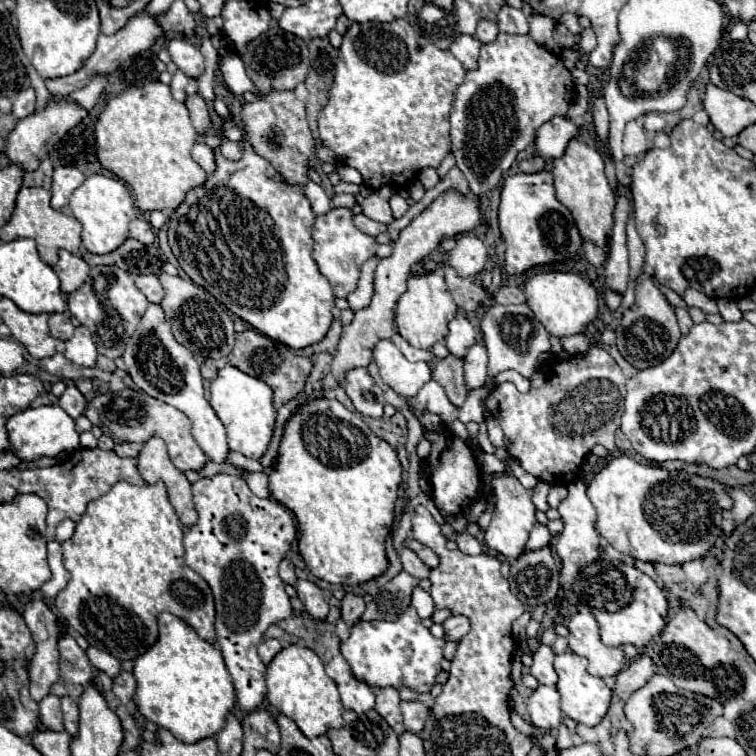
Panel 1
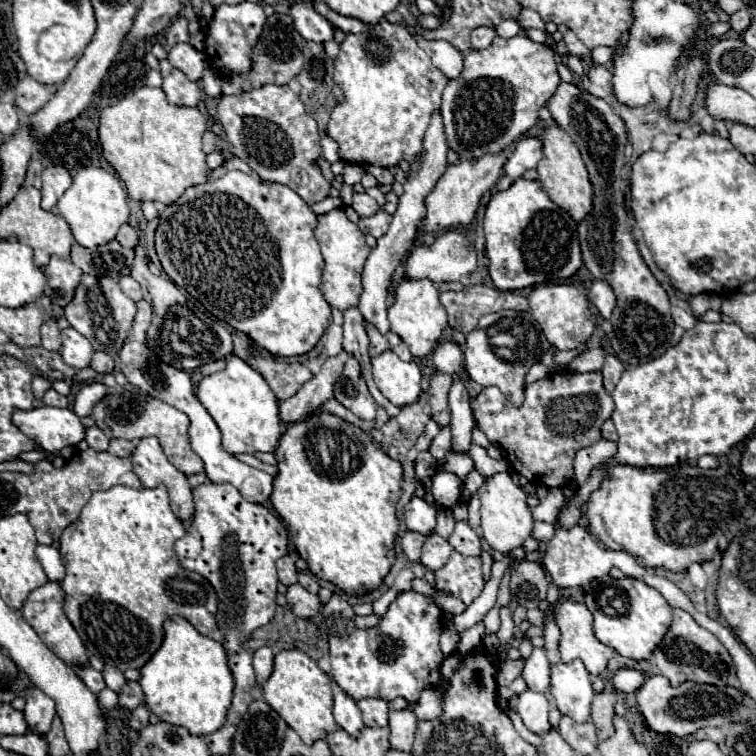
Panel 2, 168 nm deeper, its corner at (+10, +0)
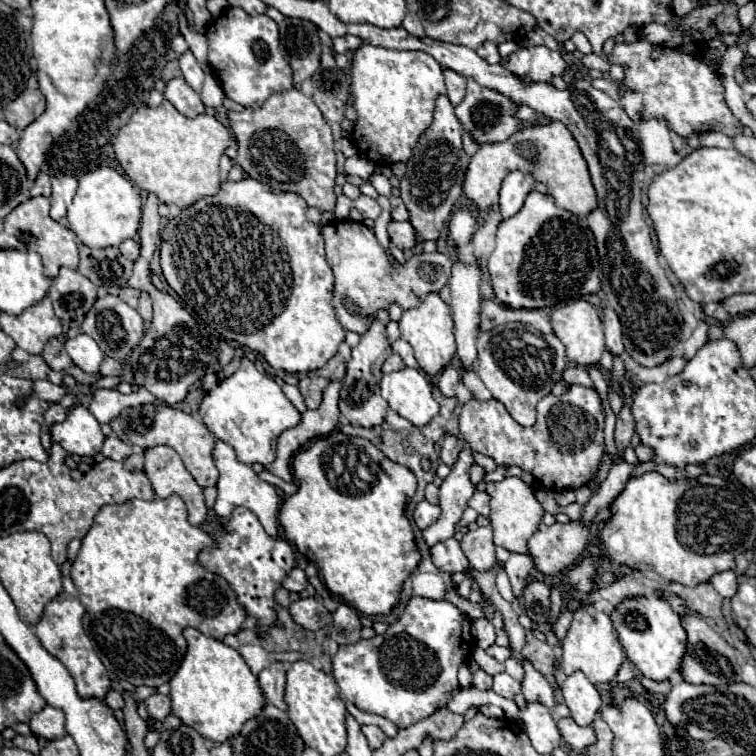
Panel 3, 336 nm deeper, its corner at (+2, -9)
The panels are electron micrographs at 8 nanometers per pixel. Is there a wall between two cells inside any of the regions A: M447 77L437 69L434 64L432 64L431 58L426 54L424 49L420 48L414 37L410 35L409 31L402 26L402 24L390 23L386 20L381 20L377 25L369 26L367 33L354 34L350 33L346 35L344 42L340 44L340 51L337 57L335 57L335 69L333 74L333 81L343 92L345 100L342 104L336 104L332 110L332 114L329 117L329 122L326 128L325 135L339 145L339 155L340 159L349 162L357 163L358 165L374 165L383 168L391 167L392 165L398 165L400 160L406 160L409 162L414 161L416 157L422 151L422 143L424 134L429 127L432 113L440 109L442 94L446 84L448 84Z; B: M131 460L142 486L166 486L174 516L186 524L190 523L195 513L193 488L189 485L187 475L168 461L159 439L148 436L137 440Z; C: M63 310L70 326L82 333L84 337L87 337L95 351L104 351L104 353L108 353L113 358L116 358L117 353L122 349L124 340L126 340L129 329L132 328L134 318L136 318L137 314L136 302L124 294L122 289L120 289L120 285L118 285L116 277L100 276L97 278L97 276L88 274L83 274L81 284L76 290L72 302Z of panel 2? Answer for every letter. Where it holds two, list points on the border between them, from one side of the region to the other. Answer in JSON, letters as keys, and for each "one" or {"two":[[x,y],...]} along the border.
{"A":"one","B":"one","C":"one"}

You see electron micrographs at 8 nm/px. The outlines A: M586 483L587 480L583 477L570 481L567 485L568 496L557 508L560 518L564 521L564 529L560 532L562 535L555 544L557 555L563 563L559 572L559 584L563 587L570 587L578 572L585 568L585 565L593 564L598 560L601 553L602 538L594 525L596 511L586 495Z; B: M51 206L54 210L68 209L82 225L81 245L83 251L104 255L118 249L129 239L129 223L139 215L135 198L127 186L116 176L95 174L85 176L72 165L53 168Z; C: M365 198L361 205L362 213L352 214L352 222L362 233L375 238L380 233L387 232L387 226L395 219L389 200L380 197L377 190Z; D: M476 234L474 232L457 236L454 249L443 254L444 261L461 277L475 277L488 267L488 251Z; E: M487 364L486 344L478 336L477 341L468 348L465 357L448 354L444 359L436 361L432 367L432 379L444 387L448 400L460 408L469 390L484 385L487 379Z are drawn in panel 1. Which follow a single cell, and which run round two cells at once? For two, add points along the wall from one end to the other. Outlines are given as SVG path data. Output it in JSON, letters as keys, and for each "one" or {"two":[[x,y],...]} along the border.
{"A":"one","B":{"two":[[86,176],[71,193],[67,207]]},"C":{"two":[[361,213],[373,220],[382,222],[386,226]]},"D":"one","E":{"two":[[463,358],[463,379],[468,390]]}}

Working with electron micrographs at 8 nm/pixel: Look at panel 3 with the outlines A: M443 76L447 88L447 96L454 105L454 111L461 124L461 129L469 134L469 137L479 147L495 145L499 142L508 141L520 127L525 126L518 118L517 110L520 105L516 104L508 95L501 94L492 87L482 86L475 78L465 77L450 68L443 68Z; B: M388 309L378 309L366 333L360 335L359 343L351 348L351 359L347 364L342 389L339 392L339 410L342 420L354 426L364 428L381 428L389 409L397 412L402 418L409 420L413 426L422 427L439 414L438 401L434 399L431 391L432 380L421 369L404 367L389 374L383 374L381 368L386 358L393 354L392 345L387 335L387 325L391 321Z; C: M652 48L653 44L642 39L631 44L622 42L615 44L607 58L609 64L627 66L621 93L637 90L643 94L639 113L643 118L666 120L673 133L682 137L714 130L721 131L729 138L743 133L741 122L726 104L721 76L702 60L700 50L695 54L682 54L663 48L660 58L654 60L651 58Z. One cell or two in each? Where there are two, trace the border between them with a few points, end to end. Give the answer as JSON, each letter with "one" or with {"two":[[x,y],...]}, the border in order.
{"A":{"two":[[467,77],[463,97],[455,106]]},"B":{"two":[[383,374],[379,379],[380,394],[389,408]]},"C":"one"}

